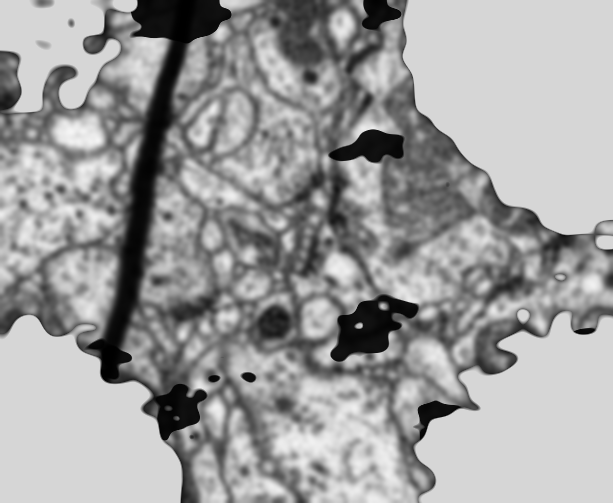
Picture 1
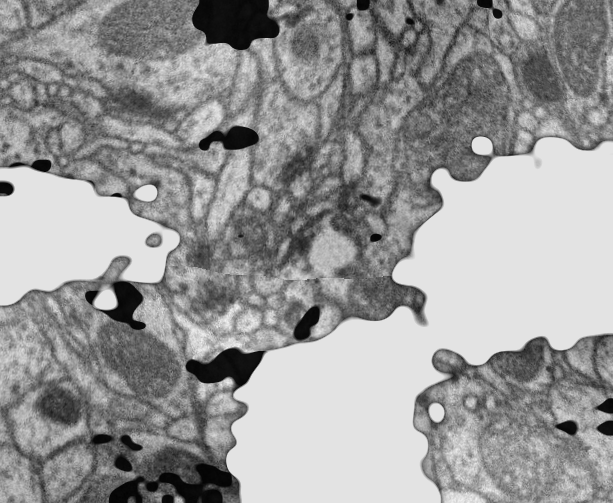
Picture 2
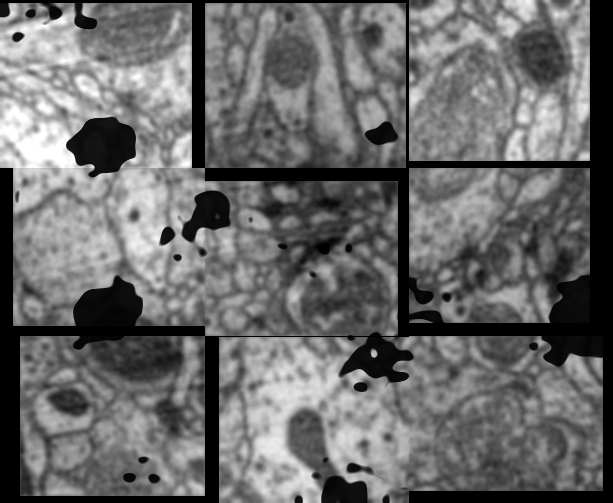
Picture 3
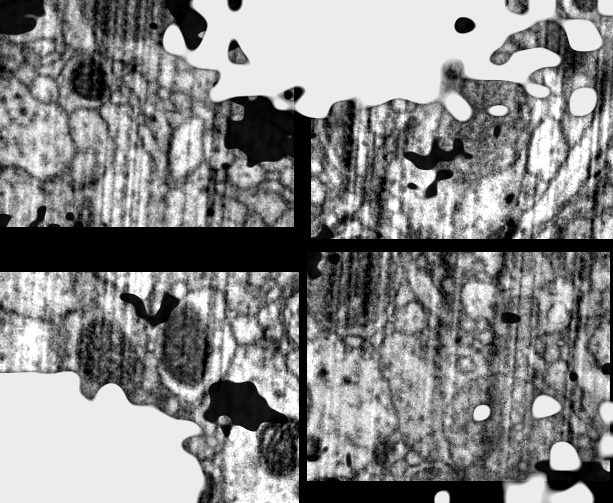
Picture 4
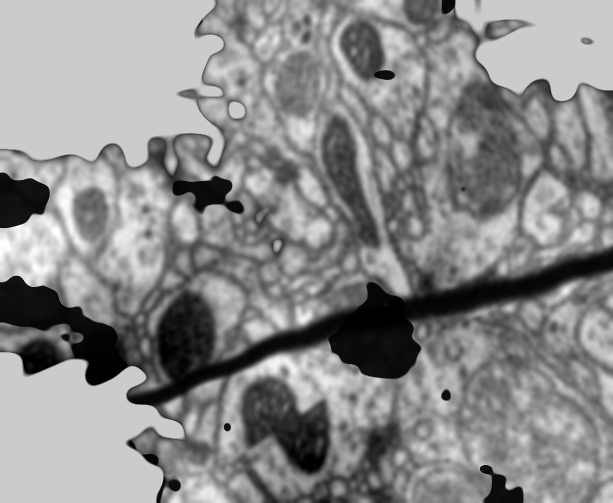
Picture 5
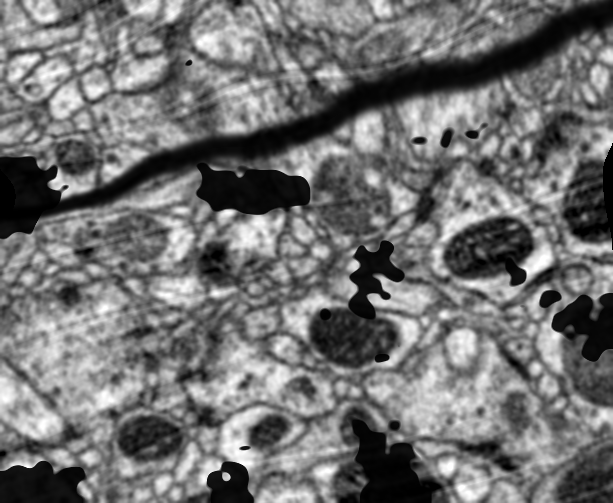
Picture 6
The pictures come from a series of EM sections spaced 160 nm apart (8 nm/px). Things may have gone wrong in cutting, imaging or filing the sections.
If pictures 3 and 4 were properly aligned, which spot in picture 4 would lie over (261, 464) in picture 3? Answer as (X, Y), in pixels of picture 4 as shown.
(239, 476)

